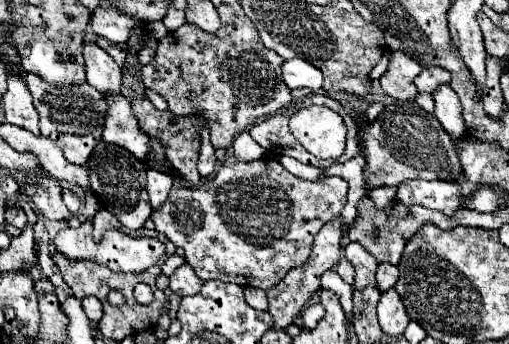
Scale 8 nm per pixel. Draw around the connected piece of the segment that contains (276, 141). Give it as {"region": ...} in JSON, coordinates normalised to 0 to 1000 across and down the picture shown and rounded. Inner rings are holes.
{"region":[[[572,302],[540,331],[528,337],[521,355],[497,366],[489,378],[489,390],[497,395],[497,407],[517,424],[521,436],[560,453],[576,453],[587,471],[611,477],[611,483],[631,483],[642,488],[650,471],[615,459],[615,448],[607,448],[572,390],[568,375],[568,349],[574,331],[583,320],[583,308]]]}

